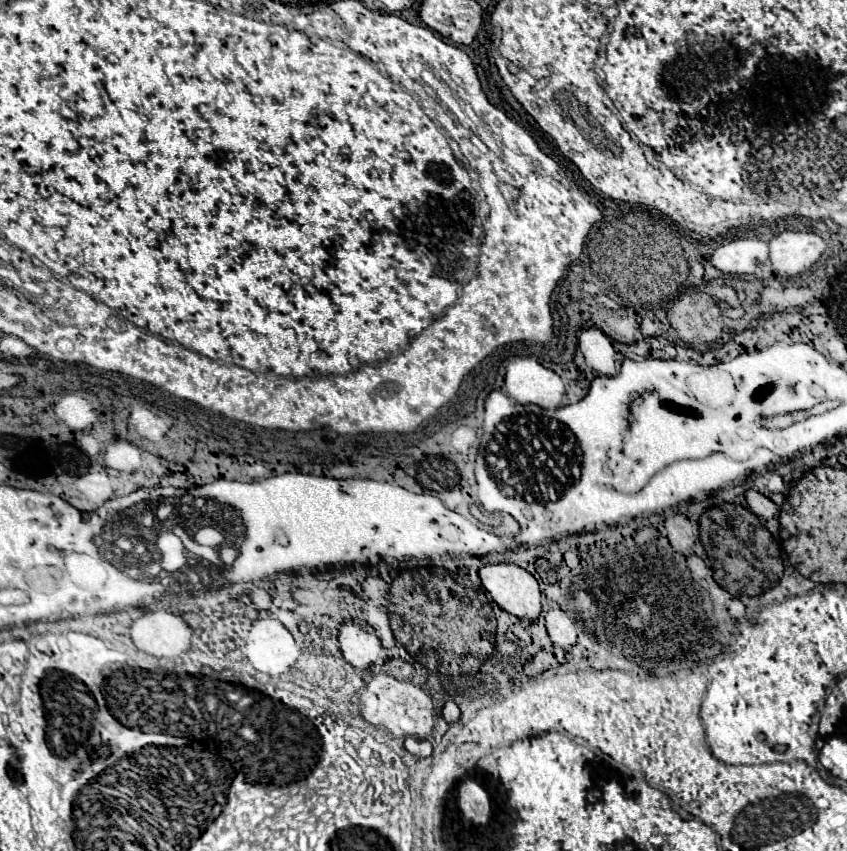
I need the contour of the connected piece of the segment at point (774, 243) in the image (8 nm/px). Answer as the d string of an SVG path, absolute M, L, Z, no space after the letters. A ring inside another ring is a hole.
M784 231L770 241L770 263L778 275L792 279L808 271L824 249L826 241L816 233Z

